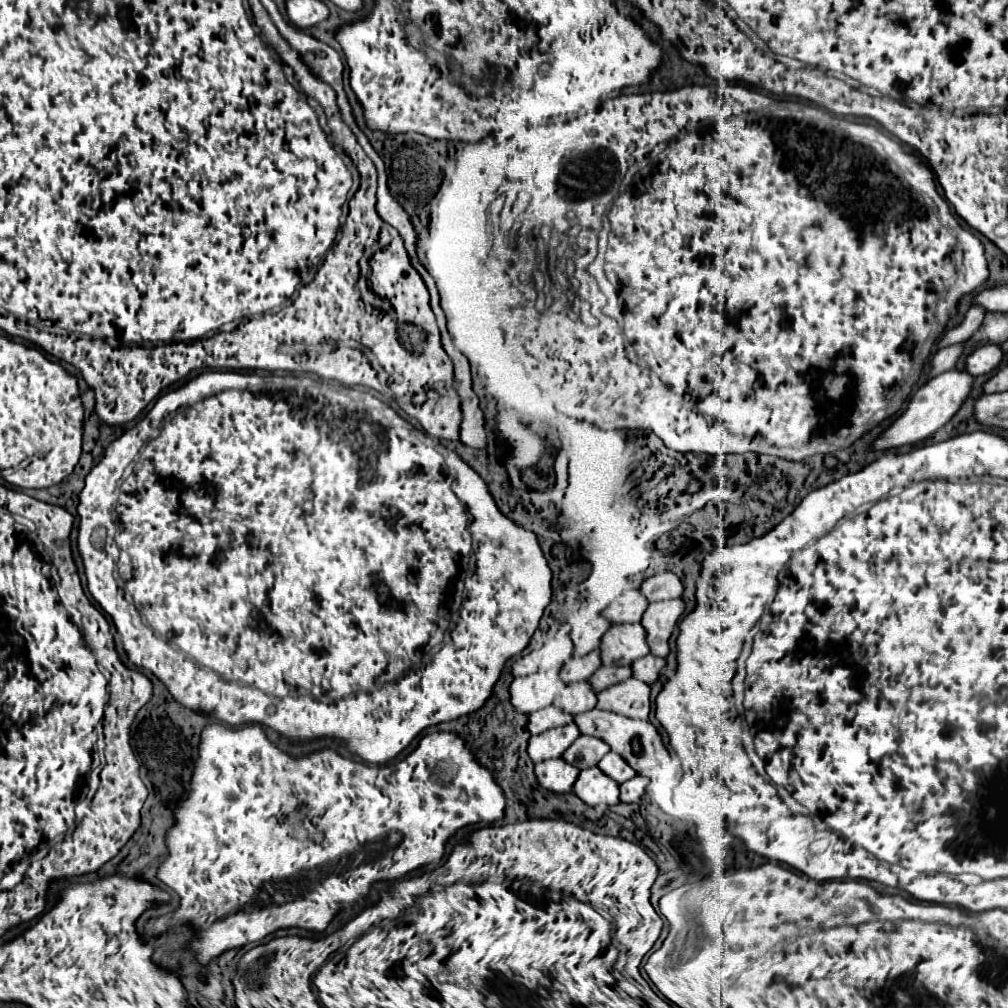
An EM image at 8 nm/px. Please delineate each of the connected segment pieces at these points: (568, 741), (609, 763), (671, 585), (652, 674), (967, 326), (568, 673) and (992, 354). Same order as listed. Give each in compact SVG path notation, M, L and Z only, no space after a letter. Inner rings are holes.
M575 724L547 730L543 734L531 736L527 752L529 752L533 762L541 762L541 760L549 760L549 758L561 758L563 752L577 740L579 734L581 732Z
M609 752L601 758L601 762L597 764L607 776L611 776L613 780L617 780L619 784L623 784L625 780L631 780L637 772L615 752Z
M665 572L665 574L657 574L647 578L641 584L641 592L647 596L649 602L657 602L657 600L671 600L671 598L681 598L683 596L683 582L673 574L673 572Z
M647 654L633 662L633 678L639 678L647 684L653 684L659 678L659 672L665 668L665 658L655 658L653 654Z
M971 306L971 310L967 312L965 320L963 320L959 326L955 326L955 328L951 328L951 330L945 332L945 336L943 336L941 342L939 342L939 348L949 346L949 344L955 344L955 342L965 342L965 340L969 340L971 334L981 326L983 318L985 318L985 310L979 308L979 306Z
M593 650L587 656L571 658L567 664L561 668L561 680L563 682L579 682L579 680L589 680L591 674L601 666L601 650Z
M995 344L981 346L973 354L967 356L965 370L973 376L983 376L983 374L993 372L1001 364L1001 360L1003 360L1003 350L999 346Z

